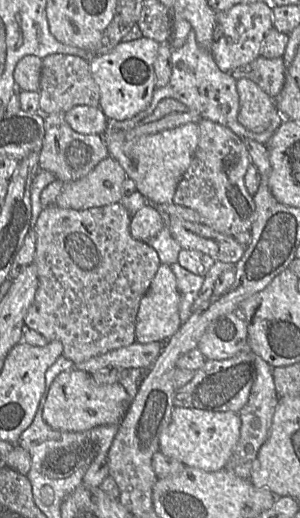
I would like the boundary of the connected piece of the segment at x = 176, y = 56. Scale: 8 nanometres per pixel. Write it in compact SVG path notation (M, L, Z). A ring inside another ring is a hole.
M191 31L182 47L172 49L170 62L172 68L170 80L165 87L157 88L154 91L148 107L130 119L110 121L109 128L121 131L134 128L142 119L152 114L159 102L166 98L173 98L182 102L190 110L198 112L202 119L209 119L228 127L245 141L252 139L267 145L269 139L283 122L284 118L278 109L270 125L261 133L254 133L238 122L239 94L236 87L237 80L232 77L230 72L223 72L218 68L211 51L198 45L193 31Z

